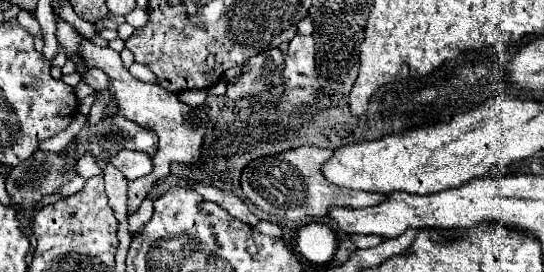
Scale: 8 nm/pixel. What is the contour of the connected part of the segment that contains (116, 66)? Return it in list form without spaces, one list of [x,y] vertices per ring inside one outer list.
[[[82,37],[82,61],[86,61],[86,69],[90,67],[98,67],[102,69],[108,77],[110,77],[110,93],[114,97],[114,101],[118,101],[118,115],[136,121],[142,127],[150,127],[156,131],[158,135],[158,151],[154,155],[154,171],[138,181],[132,181],[128,187],[128,215],[134,213],[142,199],[146,197],[146,193],[150,191],[152,183],[158,179],[164,179],[168,175],[168,169],[172,163],[192,163],[198,159],[200,155],[200,143],[206,131],[206,123],[208,117],[202,109],[192,109],[186,103],[182,103],[178,99],[176,93],[170,93],[166,89],[162,89],[160,85],[152,85],[152,83],[142,83],[136,77],[130,75],[130,71],[122,65],[120,55],[116,51],[112,51],[110,47],[98,47],[94,45],[88,37]]]

